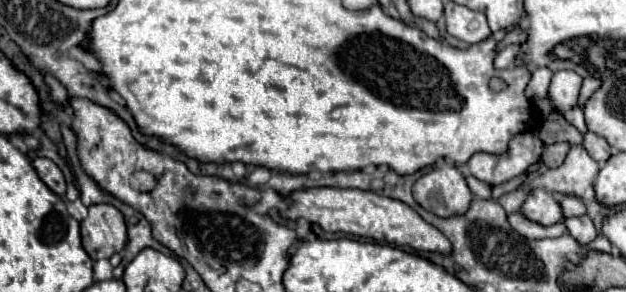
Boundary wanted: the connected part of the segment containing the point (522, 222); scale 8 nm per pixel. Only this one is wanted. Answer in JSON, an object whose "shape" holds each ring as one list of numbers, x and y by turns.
{"shape":[[509,213,507,221,521,237,529,237,529,239,559,237,559,235,565,233,565,225,563,223,557,223,557,225,551,225,551,227,543,227,543,225,537,225,533,221,529,221,523,213]]}

